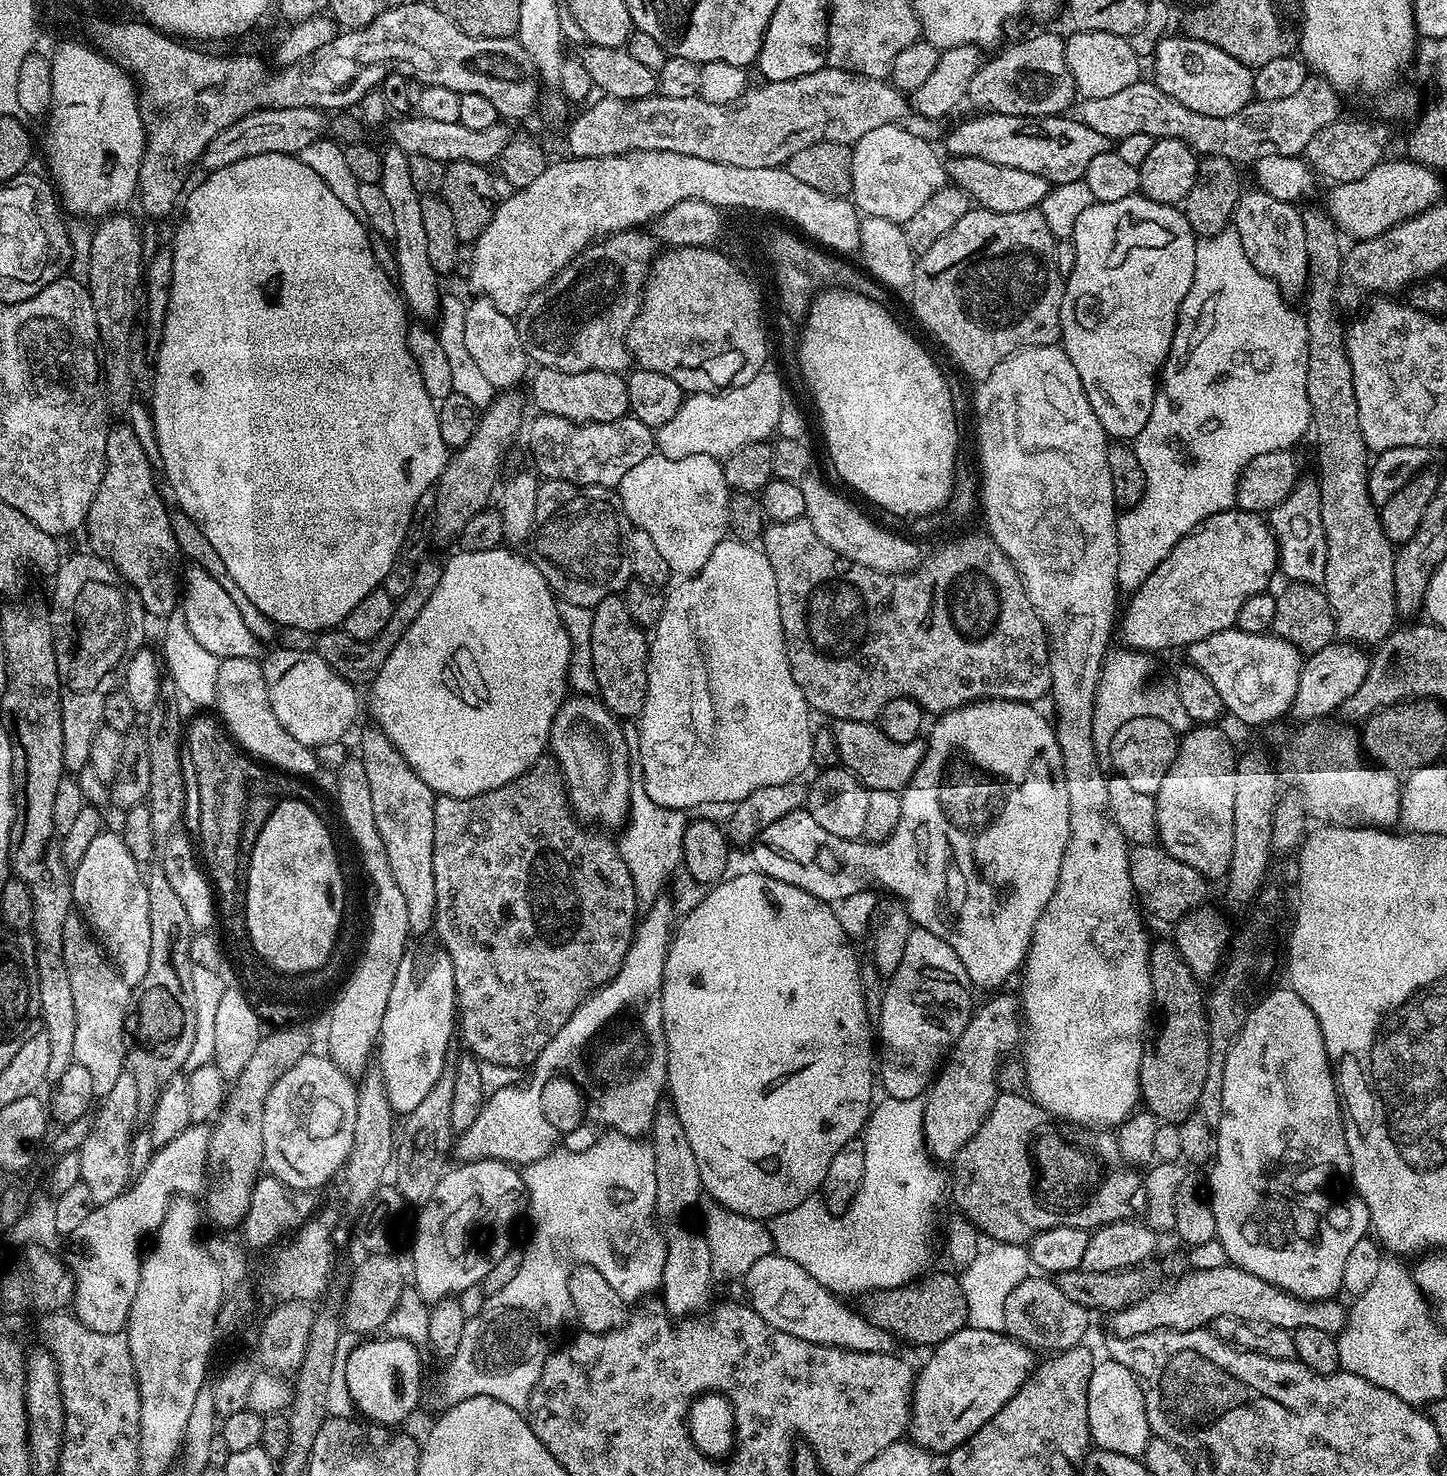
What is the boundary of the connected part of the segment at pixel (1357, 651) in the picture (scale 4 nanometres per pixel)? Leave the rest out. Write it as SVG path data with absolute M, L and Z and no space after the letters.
M1333 642L1311 653L1300 665L1298 690L1290 709L1291 715L1296 715L1300 722L1316 722L1321 719L1319 716L1335 713L1344 705L1346 698L1362 686L1369 659L1369 653L1363 647L1351 642Z

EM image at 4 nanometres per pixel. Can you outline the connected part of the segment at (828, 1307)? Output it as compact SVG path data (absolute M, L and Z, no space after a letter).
M779 1254L758 1259L742 1277L750 1307L770 1326L794 1334L806 1342L825 1344L831 1348L845 1348L851 1352L892 1352L892 1333L871 1324L865 1315L847 1308L837 1293L831 1292L818 1278L810 1278L798 1262Z

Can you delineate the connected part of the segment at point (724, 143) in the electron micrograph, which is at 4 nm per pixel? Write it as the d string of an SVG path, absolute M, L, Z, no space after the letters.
M827 66L819 68L814 74L802 74L802 78L790 78L790 82L767 82L761 83L761 88L755 86L749 87L747 92L741 96L736 103L718 105L715 102L706 102L701 96L695 94L686 98L668 98L659 94L653 94L646 97L645 100L619 100L613 96L604 96L600 100L593 99L587 105L588 109L573 122L568 128L568 133L565 134L564 140L568 143L569 157L575 158L578 156L617 156L623 152L649 152L650 150L658 150L659 152L671 152L672 154L690 154L690 158L706 158L706 162L722 162L722 166L746 166L747 168L779 168L787 165L789 158L794 154L798 154L798 150L806 150L806 146L817 144L818 142L838 142L852 146L856 140L862 138L864 134L875 130L880 126L890 126L891 124L900 125L910 132L917 135L926 141L935 141L935 136L941 135L942 127L939 120L927 120L924 116L919 116L912 111L910 100L905 93L900 89L892 87L887 79L877 78L874 76L859 76L853 72L846 70L838 70L837 68L829 68Z

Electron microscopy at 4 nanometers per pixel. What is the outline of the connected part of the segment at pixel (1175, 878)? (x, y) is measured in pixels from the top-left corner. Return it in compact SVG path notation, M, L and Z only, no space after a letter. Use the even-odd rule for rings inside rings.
M1155 843L1137 844L1128 854L1128 873L1132 879L1132 891L1139 907L1145 913L1157 916L1160 920L1179 922L1205 903L1208 896L1209 881L1194 866L1178 862L1162 847ZM1148 911L1148 912L1147 912Z

